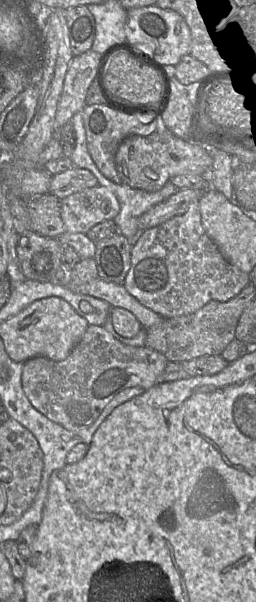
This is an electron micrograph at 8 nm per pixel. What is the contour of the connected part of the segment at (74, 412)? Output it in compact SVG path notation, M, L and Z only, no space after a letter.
M90 325L69 356L62 361L53 361L43 356L23 363L22 388L32 406L51 421L69 431L88 428L98 418L106 405L121 391L132 387L148 390L159 383L168 360L148 347L125 345L111 335L103 326Z

